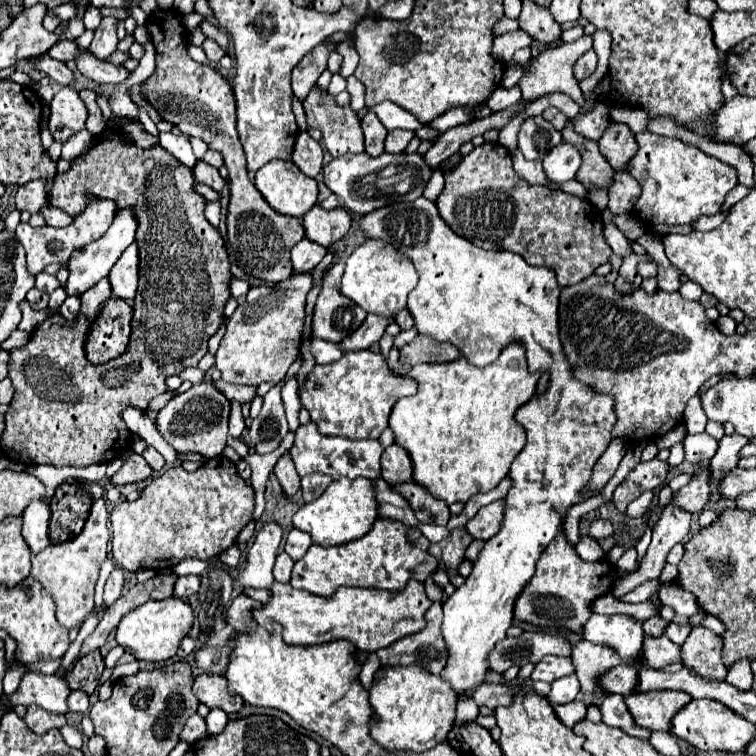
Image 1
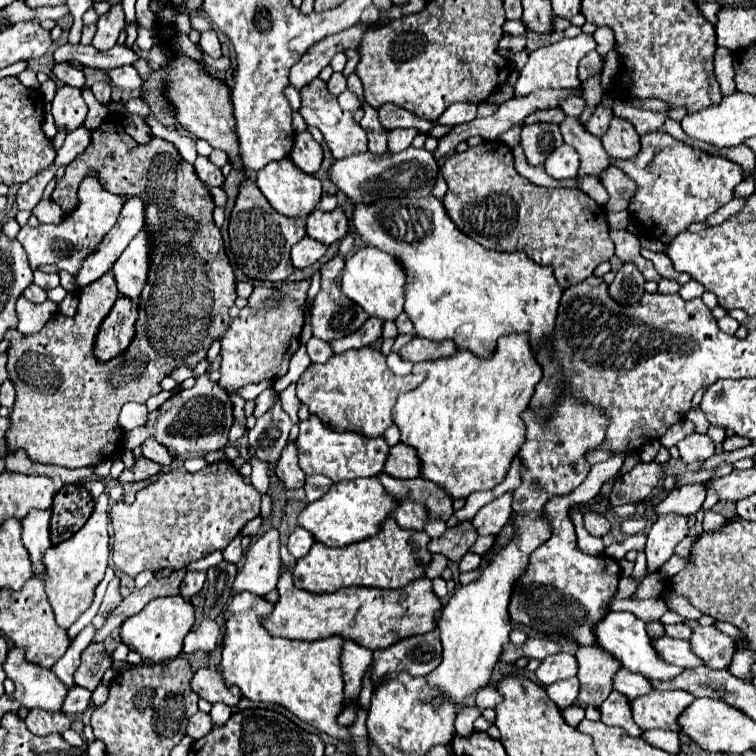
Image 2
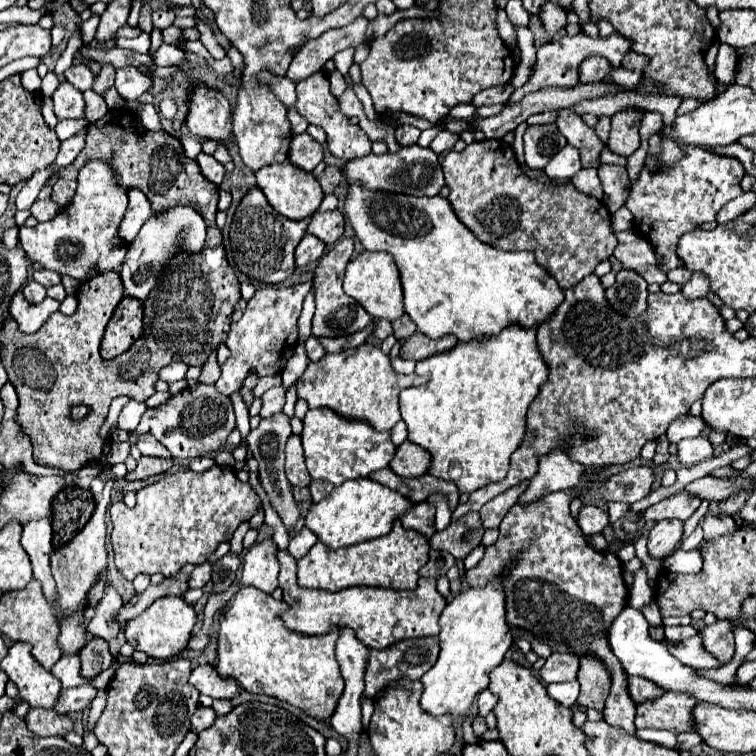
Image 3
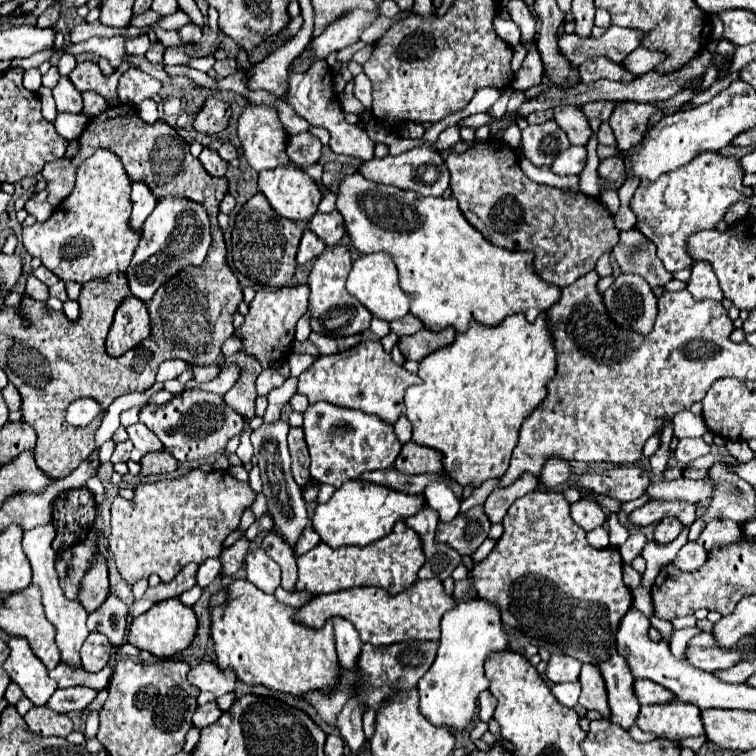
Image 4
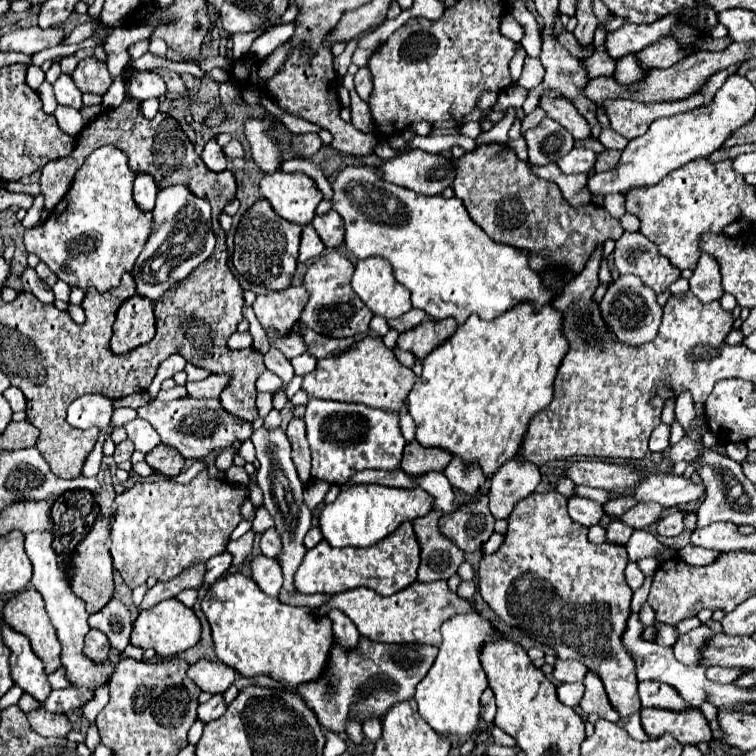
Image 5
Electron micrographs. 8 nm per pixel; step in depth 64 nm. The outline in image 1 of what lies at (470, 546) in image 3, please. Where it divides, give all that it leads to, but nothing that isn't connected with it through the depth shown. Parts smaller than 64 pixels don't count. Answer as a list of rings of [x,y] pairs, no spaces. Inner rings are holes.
[[[456,528],[448,534],[446,540],[440,540],[440,544],[430,544],[428,552],[438,558],[438,560],[444,560],[444,564],[448,568],[458,568],[460,562],[464,560],[464,554],[466,554],[466,548],[470,546],[472,542],[472,536],[468,534],[466,528]]]

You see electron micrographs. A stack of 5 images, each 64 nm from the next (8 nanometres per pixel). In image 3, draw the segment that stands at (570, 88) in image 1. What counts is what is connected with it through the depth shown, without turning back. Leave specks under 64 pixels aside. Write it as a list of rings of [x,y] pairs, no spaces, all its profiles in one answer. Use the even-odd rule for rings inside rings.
[[[612,32],[610,36],[606,38],[590,38],[586,34],[576,34],[576,36],[564,36],[556,42],[550,42],[550,44],[544,44],[538,48],[538,62],[536,62],[536,70],[534,70],[534,76],[530,78],[530,82],[518,90],[512,92],[510,100],[508,102],[515,103],[522,100],[522,96],[526,96],[528,92],[536,92],[540,88],[546,87],[570,87],[579,83],[578,66],[588,58],[588,56],[594,56],[594,54],[602,54],[603,57],[609,60],[612,66],[620,66],[622,58],[628,54],[628,44],[632,44],[632,40],[624,40],[624,36],[620,36],[620,32]]]

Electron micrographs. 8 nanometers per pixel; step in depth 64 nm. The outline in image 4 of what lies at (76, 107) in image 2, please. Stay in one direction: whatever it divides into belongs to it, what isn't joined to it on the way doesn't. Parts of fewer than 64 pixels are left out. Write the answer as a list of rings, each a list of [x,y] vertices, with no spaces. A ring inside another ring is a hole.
[[[62,76],[54,86],[54,100],[58,112],[82,112],[82,94],[74,88],[68,76]]]

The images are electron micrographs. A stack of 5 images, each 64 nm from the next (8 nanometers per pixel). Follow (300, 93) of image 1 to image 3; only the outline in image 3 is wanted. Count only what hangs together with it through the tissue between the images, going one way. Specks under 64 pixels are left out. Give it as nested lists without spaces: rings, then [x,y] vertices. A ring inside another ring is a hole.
[[[358,16],[352,20],[352,24],[348,26],[340,26],[340,28],[332,28],[328,32],[324,32],[324,36],[318,36],[316,40],[310,40],[304,44],[304,48],[292,58],[292,64],[288,66],[286,76],[292,82],[304,80],[310,74],[318,72],[324,68],[324,64],[340,50],[350,48],[350,46],[358,46],[364,42],[364,32],[368,26],[368,18],[366,16]]]

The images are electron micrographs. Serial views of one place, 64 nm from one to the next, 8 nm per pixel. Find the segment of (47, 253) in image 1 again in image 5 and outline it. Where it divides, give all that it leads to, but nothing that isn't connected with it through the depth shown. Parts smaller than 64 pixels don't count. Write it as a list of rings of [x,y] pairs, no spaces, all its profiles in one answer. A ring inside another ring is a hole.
[[[116,146],[96,148],[86,162],[78,168],[72,188],[62,198],[62,202],[54,208],[48,220],[40,228],[30,228],[24,234],[24,244],[28,252],[34,252],[48,268],[58,276],[58,280],[66,282],[70,288],[82,288],[84,292],[96,288],[98,292],[108,292],[120,284],[122,274],[132,272],[132,264],[136,264],[136,256],[144,250],[148,236],[152,234],[152,210],[144,212],[134,204],[132,196],[134,172],[128,168],[128,156],[120,152]]]

